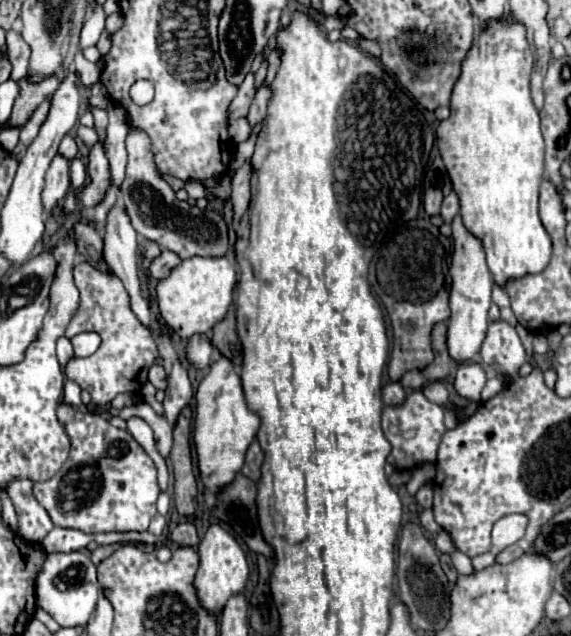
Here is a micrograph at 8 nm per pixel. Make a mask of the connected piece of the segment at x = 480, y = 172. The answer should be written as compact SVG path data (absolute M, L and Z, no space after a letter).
M510 16L506 20L494 20L486 32L480 30L466 60L462 60L462 76L452 92L450 118L442 120L436 132L442 160L454 192L460 198L464 226L484 242L488 268L500 286L510 278L542 272L552 256L552 240L538 216L538 186L544 176L544 140L540 132L540 116L530 98L532 66L534 56L526 42L524 24Z

